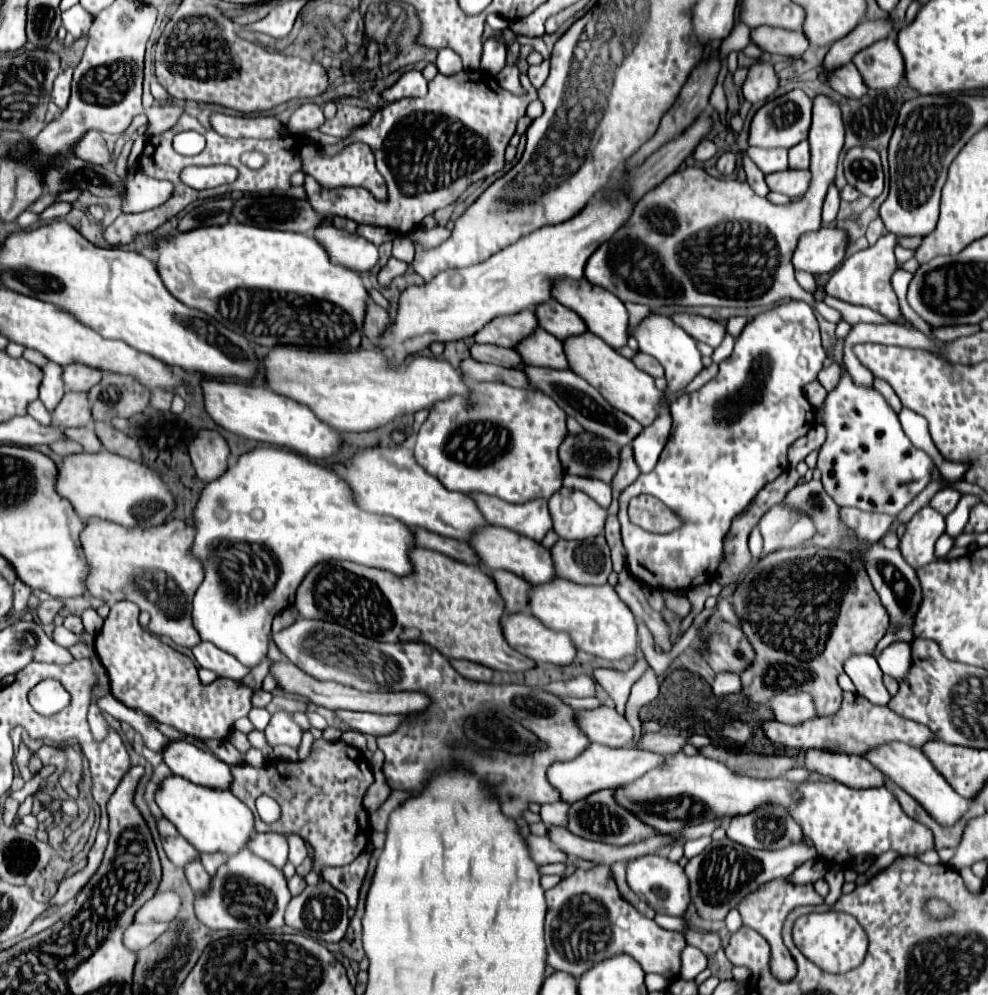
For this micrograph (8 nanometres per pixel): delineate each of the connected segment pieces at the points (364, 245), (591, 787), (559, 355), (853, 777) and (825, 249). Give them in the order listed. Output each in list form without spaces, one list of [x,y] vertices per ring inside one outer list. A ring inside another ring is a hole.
[[[319,227],[315,229],[313,237],[325,245],[335,263],[355,269],[357,273],[371,271],[379,261],[377,247],[359,235],[351,235],[337,227]]]
[[[591,743],[591,747],[587,751],[583,751],[579,757],[575,757],[573,761],[563,761],[563,763],[555,763],[549,767],[547,771],[547,779],[553,787],[559,789],[561,799],[567,803],[579,801],[583,797],[589,797],[591,793],[599,791],[599,789],[615,789],[627,783],[633,783],[637,777],[643,777],[649,769],[657,769],[665,763],[665,757],[653,751],[645,751],[645,749],[631,749],[631,747],[623,747],[623,749],[613,749],[607,745],[597,745]]]
[[[537,329],[531,337],[517,345],[517,353],[523,357],[527,365],[535,367],[551,367],[551,369],[569,369],[569,361],[563,351],[563,343],[553,335],[545,333],[545,329]]]
[[[809,749],[805,755],[805,769],[817,771],[825,777],[831,777],[847,787],[881,787],[887,777],[877,771],[865,757],[827,753]]]
[[[821,227],[815,233],[805,233],[793,255],[793,267],[811,275],[831,273],[845,257],[847,237],[835,227]]]

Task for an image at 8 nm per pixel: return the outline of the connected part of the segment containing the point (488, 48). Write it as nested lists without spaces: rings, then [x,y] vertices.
[[[487,39],[483,43],[483,57],[481,57],[481,69],[491,73],[491,75],[497,75],[503,67],[505,67],[505,53],[507,53],[507,47],[501,39]]]

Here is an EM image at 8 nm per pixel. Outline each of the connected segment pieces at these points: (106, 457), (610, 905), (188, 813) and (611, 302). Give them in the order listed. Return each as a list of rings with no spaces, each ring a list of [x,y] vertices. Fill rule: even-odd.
[[[109,451],[77,453],[65,457],[63,463],[59,465],[57,493],[69,499],[73,509],[81,513],[81,517],[85,519],[99,517],[123,527],[139,527],[139,529],[163,525],[165,521],[171,519],[177,507],[175,497],[163,483],[161,475],[157,475],[153,469],[145,467],[139,461]]]
[[[597,865],[595,869],[581,871],[561,879],[553,889],[545,893],[547,897],[547,919],[545,919],[545,941],[547,941],[547,963],[565,971],[573,977],[583,975],[593,963],[607,957],[627,953],[639,961],[645,973],[659,973],[669,979],[679,975],[679,953],[687,945],[685,937],[677,931],[661,929],[653,919],[641,915],[631,903],[627,903],[611,877],[607,865]]]
[[[173,775],[163,781],[155,801],[161,807],[165,819],[169,819],[199,853],[227,853],[233,857],[245,849],[255,835],[253,813],[231,791],[207,789]]]
[[[559,279],[553,287],[553,297],[561,305],[567,305],[577,315],[581,315],[587,329],[591,333],[595,333],[597,337],[601,337],[613,349],[621,349],[621,347],[627,345],[627,339],[629,339],[629,313],[627,313],[625,305],[613,293],[609,293],[607,289],[591,285],[587,279],[581,279],[581,281]]]

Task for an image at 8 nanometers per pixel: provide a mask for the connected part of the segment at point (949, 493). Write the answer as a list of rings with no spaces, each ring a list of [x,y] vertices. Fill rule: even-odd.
[[[947,487],[947,489],[941,489],[941,491],[931,499],[929,505],[933,505],[941,515],[949,515],[949,513],[955,509],[955,505],[959,503],[959,499],[961,499],[961,493],[959,493],[957,489]]]

